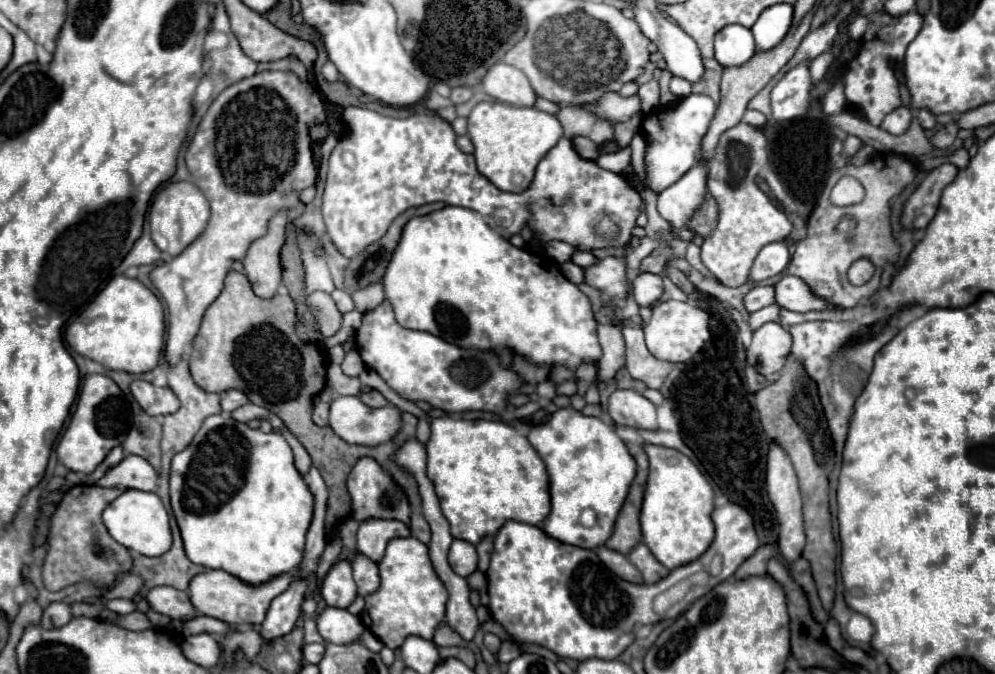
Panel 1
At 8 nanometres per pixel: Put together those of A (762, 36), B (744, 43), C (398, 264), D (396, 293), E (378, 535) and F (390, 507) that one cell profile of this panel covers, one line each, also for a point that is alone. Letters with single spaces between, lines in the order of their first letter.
A
B
C D
E
F

